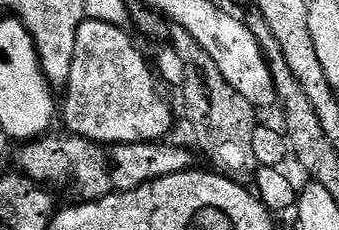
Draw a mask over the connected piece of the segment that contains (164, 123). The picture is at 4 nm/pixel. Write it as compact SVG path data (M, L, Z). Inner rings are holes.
M96 19L77 29L63 99L61 95L61 119L63 115L64 128L70 134L104 145L154 143L170 136L171 107L159 92L152 64L147 64L127 33L122 27Z

